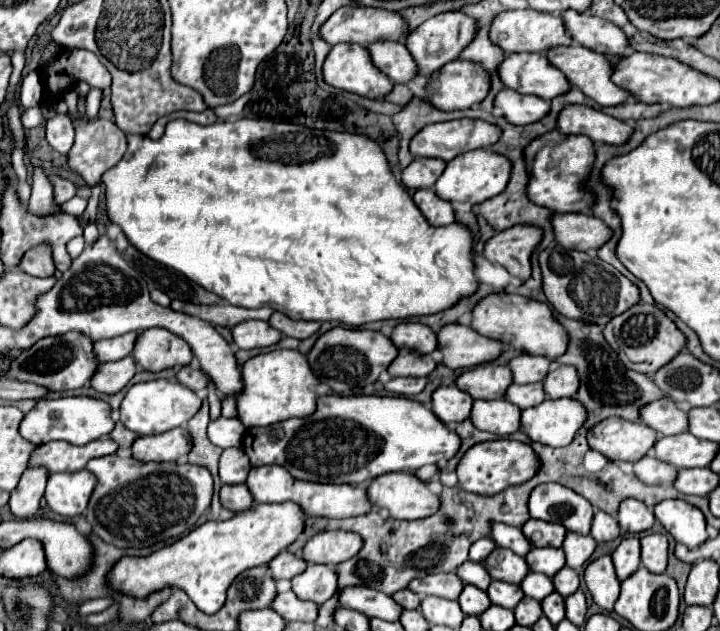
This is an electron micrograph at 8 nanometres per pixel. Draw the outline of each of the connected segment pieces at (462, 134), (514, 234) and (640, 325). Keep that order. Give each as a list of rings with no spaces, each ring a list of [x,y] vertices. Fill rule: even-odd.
[[[461,118],[461,120],[451,120],[451,122],[425,126],[417,136],[413,136],[411,154],[429,156],[429,158],[441,158],[441,160],[449,162],[449,160],[453,160],[459,154],[465,154],[465,152],[471,152],[471,150],[479,150],[479,148],[489,148],[499,138],[501,138],[501,128],[495,128],[495,124],[483,122],[483,120]]]
[[[511,226],[487,240],[485,258],[505,266],[511,276],[527,280],[531,276],[531,252],[537,248],[541,238],[543,232],[537,226]]]
[[[635,304],[627,312],[615,316],[603,330],[605,340],[609,346],[627,362],[627,368],[653,374],[665,364],[669,364],[679,352],[685,350],[687,338],[685,334],[675,326],[675,322],[665,314],[663,308],[657,304]]]

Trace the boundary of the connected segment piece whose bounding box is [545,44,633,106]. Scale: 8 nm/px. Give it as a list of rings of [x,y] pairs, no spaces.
[[[573,44],[571,48],[553,48],[551,52],[545,52],[545,54],[549,56],[553,66],[557,66],[561,72],[565,72],[567,80],[575,88],[579,88],[583,94],[593,98],[597,104],[601,104],[601,106],[617,106],[617,104],[623,104],[623,102],[633,98],[627,90],[623,92],[623,88],[613,84],[613,80],[611,80],[611,74],[613,74],[611,60],[605,54],[591,52],[589,48],[585,48],[581,44]]]

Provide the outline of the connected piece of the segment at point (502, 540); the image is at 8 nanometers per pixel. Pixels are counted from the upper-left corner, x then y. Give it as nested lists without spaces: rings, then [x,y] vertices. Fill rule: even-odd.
[[[493,524],[491,538],[495,540],[497,546],[509,548],[509,550],[513,550],[519,556],[527,556],[527,552],[531,550],[531,542],[523,536],[523,530],[521,528],[515,528],[515,526]]]

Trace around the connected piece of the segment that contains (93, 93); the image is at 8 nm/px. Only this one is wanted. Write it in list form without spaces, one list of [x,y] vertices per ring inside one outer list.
[[[91,88],[86,95],[85,108],[89,120],[93,120],[93,118],[97,117],[99,106],[101,106],[101,96],[103,96],[103,92],[101,92],[99,88]]]

